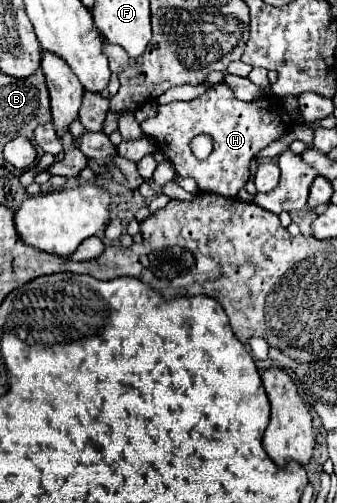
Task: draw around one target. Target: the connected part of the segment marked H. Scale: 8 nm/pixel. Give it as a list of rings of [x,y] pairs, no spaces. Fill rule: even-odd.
[[[218,83],[208,89],[204,95],[192,101],[172,101],[168,105],[160,105],[158,115],[146,119],[140,127],[152,137],[160,149],[160,153],[174,163],[176,175],[190,177],[198,183],[202,191],[210,191],[224,197],[236,197],[236,193],[250,179],[250,161],[270,143],[286,133],[286,129],[294,123],[294,113],[280,111],[272,113],[264,107],[262,99],[256,101],[238,101],[226,83]],[[206,133],[214,141],[214,151],[208,159],[198,161],[190,151],[192,137]]]

